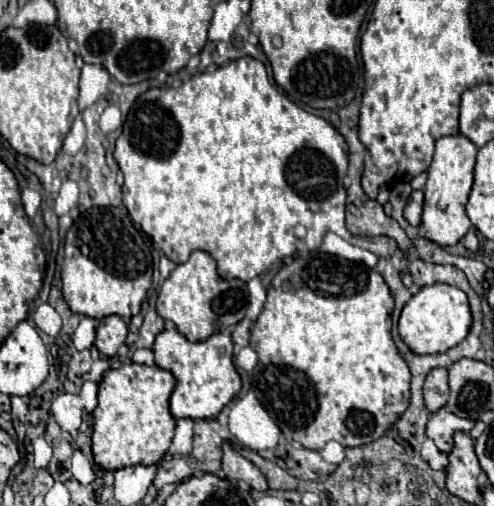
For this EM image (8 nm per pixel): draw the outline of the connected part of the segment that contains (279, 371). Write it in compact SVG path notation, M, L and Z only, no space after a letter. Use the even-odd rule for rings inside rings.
M314 253L306 259L298 257L290 265L286 265L278 271L278 275L272 279L272 285L268 289L268 299L266 299L264 311L260 313L260 317L256 319L256 323L252 327L250 347L258 353L258 365L254 367L254 373L252 373L252 391L258 395L258 401L266 407L268 415L282 429L282 433L288 441L296 441L302 447L312 449L312 451L322 451L330 439L342 443L344 447L358 447L358 445L366 445L366 443L380 439L386 433L386 429L390 429L390 425L400 419L400 415L406 411L406 407L410 403L410 371L408 371L406 361L400 357L400 353L392 341L392 335L390 335L392 309L394 309L394 297L392 297L390 289L386 287L386 281L382 279L382 275L378 271L368 269L364 263L354 263L354 261L348 261L342 257L330 257L326 253ZM288 279L298 285L298 291L282 289L282 283Z

